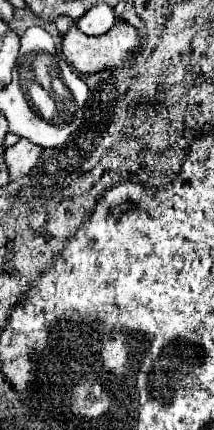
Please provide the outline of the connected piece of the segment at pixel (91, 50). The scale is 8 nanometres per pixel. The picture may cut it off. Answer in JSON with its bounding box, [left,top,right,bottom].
[61,21,139,73]

